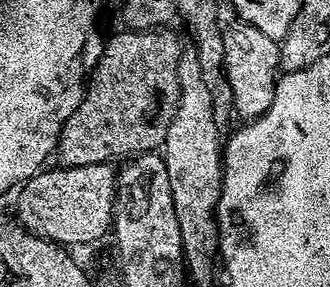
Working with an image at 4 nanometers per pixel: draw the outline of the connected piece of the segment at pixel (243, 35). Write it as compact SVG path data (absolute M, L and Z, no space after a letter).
M229 17L223 23L226 60L224 71L230 80L230 92L234 96L234 114L237 119L260 118L274 104L274 94L280 70L280 42L264 35L254 24L246 24L240 18Z

